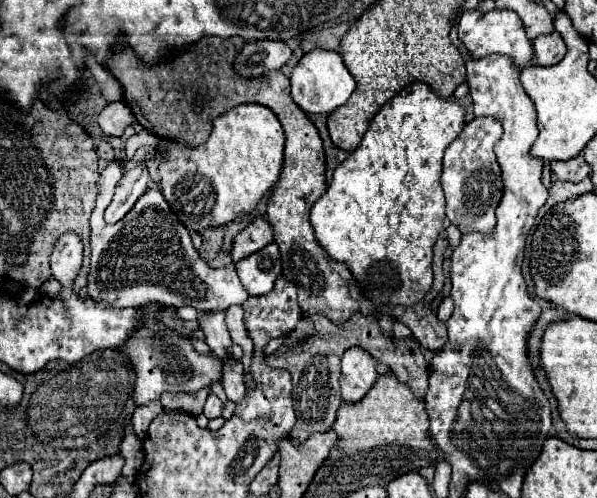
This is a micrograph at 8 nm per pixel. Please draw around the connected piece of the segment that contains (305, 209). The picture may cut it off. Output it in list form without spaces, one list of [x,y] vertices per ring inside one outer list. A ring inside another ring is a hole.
[[[241,37],[233,39],[201,39],[195,45],[191,45],[189,51],[177,53],[165,63],[145,67],[135,53],[123,43],[123,49],[119,45],[109,55],[111,59],[107,65],[111,67],[111,73],[117,77],[117,81],[125,87],[125,103],[131,107],[135,119],[141,127],[155,133],[161,139],[179,141],[187,147],[199,147],[207,141],[213,129],[213,121],[217,115],[227,113],[227,109],[233,109],[243,103],[259,103],[269,107],[277,119],[281,121],[285,129],[285,163],[281,177],[267,199],[267,221],[273,227],[275,243],[281,249],[283,257],[283,275],[297,285],[299,295],[299,307],[303,315],[311,317],[315,313],[321,313],[329,317],[331,321],[343,325],[343,321],[349,321],[353,313],[363,315],[391,315],[397,321],[405,323],[413,337],[429,351],[439,351],[447,343],[445,335],[445,323],[441,323],[435,317],[435,309],[431,307],[433,299],[443,289],[445,273],[443,273],[443,253],[447,249],[447,233],[443,231],[437,237],[435,243],[435,255],[433,255],[433,285],[429,289],[429,295],[425,303],[417,303],[413,307],[403,305],[371,305],[359,287],[355,287],[355,277],[351,269],[335,261],[327,255],[327,251],[319,245],[315,239],[313,227],[309,223],[309,209],[313,203],[327,191],[325,181],[325,153],[323,143],[319,137],[317,127],[309,121],[309,117],[295,105],[295,101],[289,95],[289,79],[281,71],[271,71],[267,77],[243,81],[233,73],[233,59],[243,49],[245,41]],[[195,97],[205,97],[205,109],[191,109],[189,103]]]

